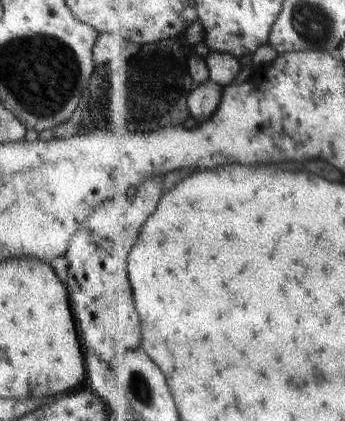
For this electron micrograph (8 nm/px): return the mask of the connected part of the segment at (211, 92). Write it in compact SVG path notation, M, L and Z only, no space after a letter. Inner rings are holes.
M212 79L210 82L199 84L194 89L189 97L189 105L199 125L216 115L222 105L224 94L225 88Z

